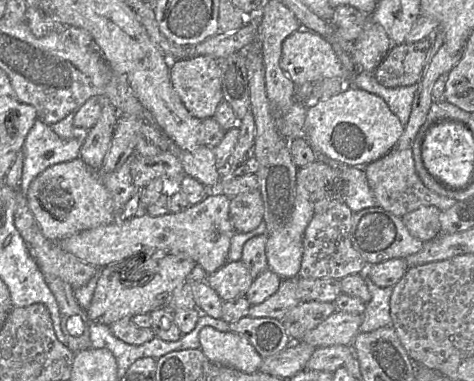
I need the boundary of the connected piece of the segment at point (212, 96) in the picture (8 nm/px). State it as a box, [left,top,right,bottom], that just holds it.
[170,56,223,118]

